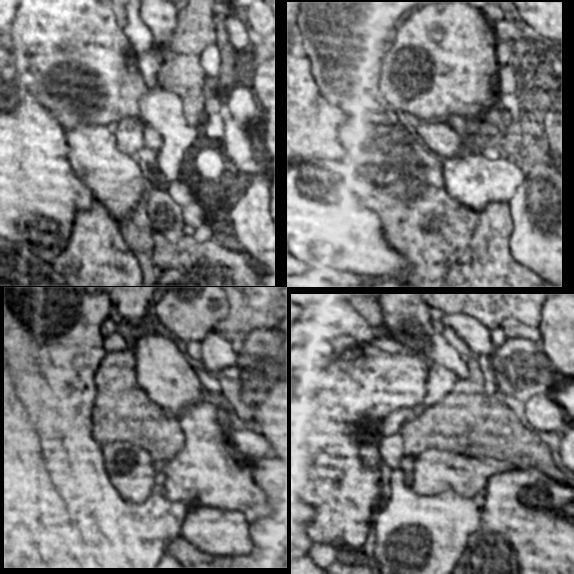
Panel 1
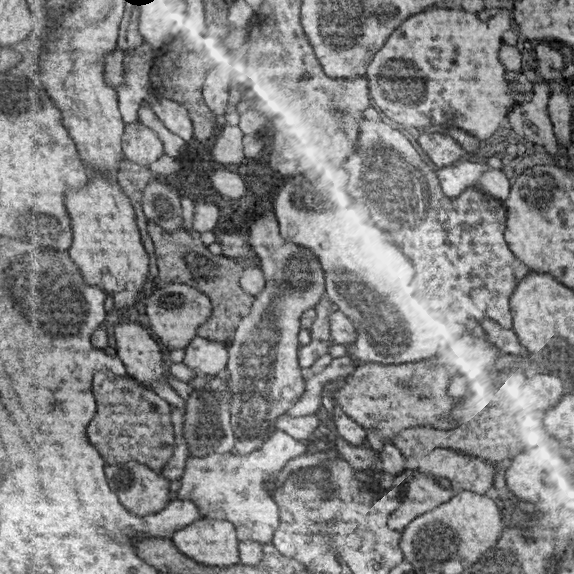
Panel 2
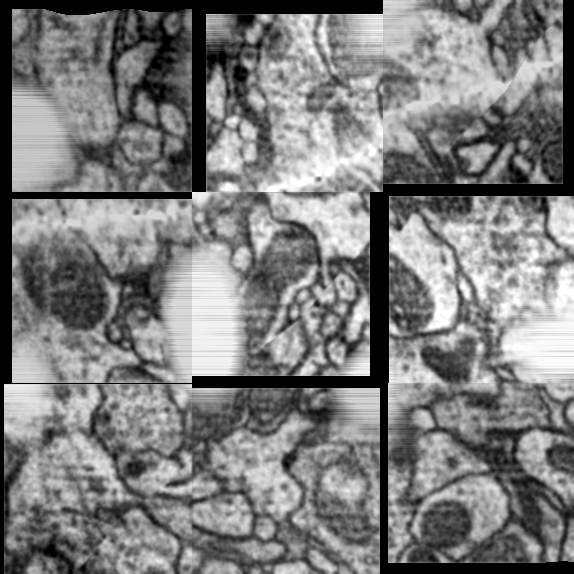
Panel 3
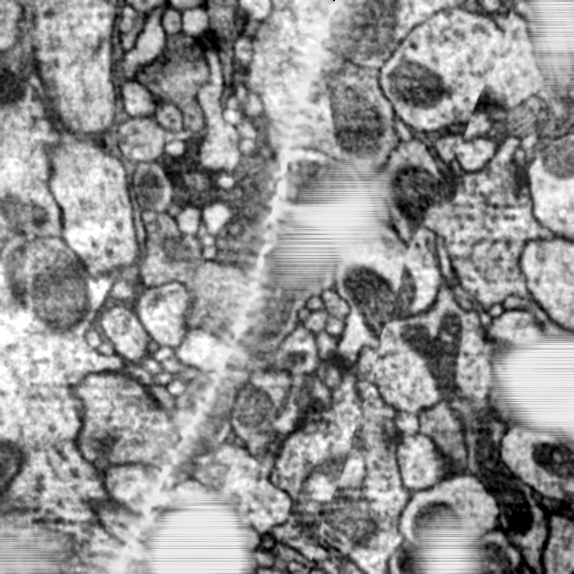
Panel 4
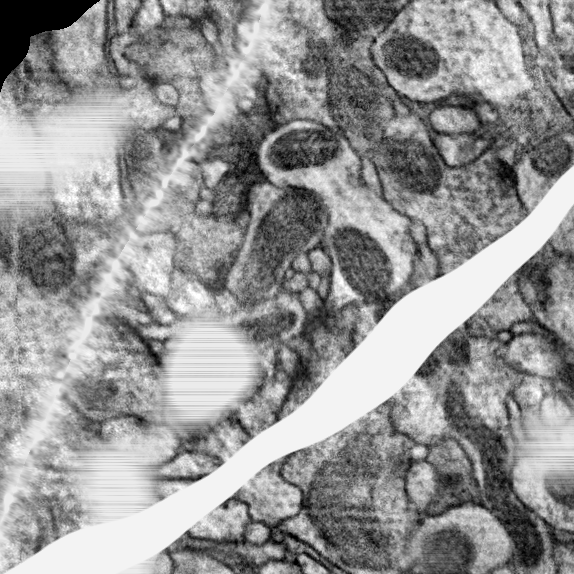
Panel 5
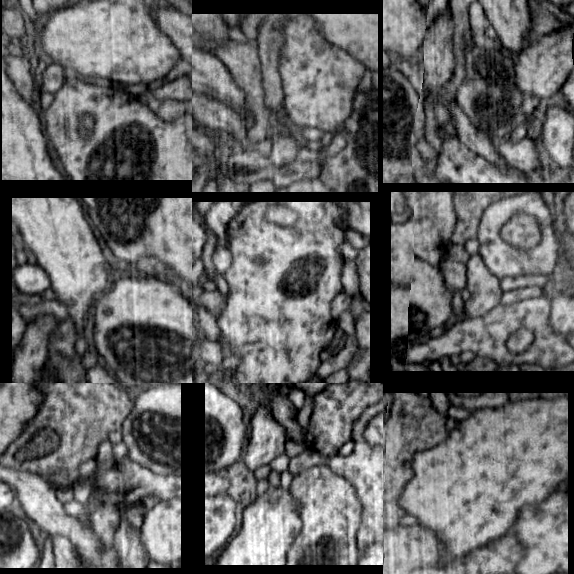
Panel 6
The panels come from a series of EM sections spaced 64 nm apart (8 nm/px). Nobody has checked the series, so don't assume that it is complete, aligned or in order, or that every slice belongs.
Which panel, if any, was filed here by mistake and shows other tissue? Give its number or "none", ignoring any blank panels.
6

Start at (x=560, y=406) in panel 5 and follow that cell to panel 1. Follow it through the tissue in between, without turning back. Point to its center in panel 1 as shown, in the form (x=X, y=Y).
(x=542, y=412)

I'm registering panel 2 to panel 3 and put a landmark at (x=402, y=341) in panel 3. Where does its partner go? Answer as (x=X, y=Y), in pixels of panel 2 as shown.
(x=376, y=366)

